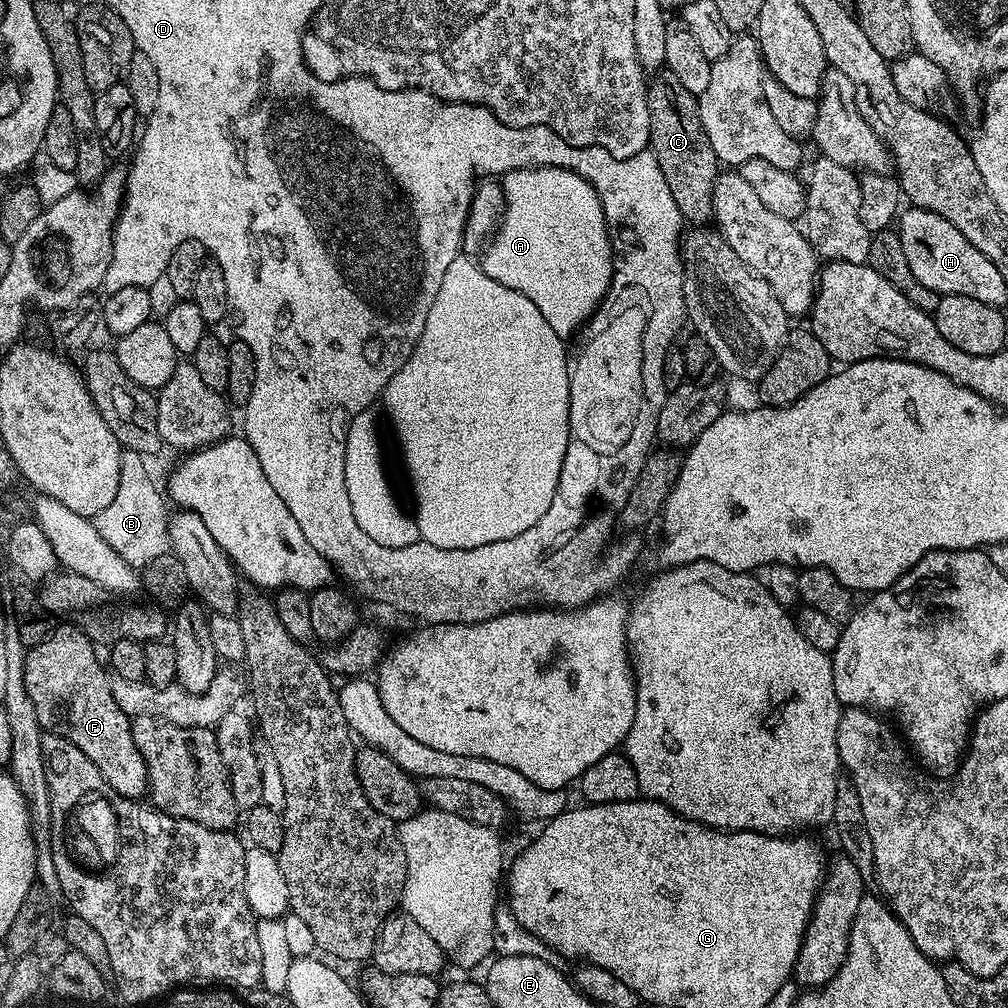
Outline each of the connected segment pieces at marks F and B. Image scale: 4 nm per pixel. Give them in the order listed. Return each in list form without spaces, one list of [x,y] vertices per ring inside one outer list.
[[[67,622],[57,623],[44,641],[27,649],[26,691],[34,702],[38,722],[45,733],[74,742],[74,746],[78,746],[78,750],[82,750],[82,754],[86,754],[86,758],[90,758],[90,762],[98,766],[102,778],[106,778],[106,782],[115,792],[131,800],[140,800],[148,792],[146,762],[142,762],[142,754],[138,754],[138,746],[134,746],[131,719],[122,710],[122,706],[114,702],[109,669],[102,663],[101,657],[100,660],[96,657],[96,652],[97,645],[93,644],[92,639],[82,630]]]
[[[125,451],[120,458],[120,477],[118,478],[118,494],[114,494],[114,502],[106,506],[94,518],[97,530],[132,568],[141,570],[148,562],[170,552],[170,534],[168,521],[170,508],[166,503],[165,493],[152,481],[152,472],[143,455],[138,452]]]

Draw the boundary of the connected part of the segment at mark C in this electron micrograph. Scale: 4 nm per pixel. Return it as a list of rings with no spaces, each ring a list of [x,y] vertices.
[[[664,70],[653,75],[646,84],[650,110],[650,150],[662,166],[662,175],[681,217],[689,225],[704,226],[714,216],[714,186],[722,171],[721,157],[714,150],[700,117],[698,97],[690,93],[678,78]]]

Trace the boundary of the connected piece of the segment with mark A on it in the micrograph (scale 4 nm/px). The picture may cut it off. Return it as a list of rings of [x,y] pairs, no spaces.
[[[513,168],[505,176],[508,177],[502,180],[503,215],[499,219],[499,225],[494,235],[487,241],[486,247],[483,249],[484,257],[479,257],[480,269],[486,274],[490,274],[490,278],[502,282],[502,286],[506,286],[510,290],[518,290],[518,294],[526,294],[526,298],[530,298],[530,302],[534,302],[534,306],[538,306],[538,311],[542,314],[542,318],[546,318],[547,324],[554,329],[554,334],[571,338],[576,331],[576,335],[581,331],[585,322],[591,320],[592,313],[604,301],[604,296],[608,293],[608,287],[612,281],[612,238],[608,235],[608,223],[604,217],[602,202],[592,183],[579,176],[577,172],[571,172],[565,168]]]

